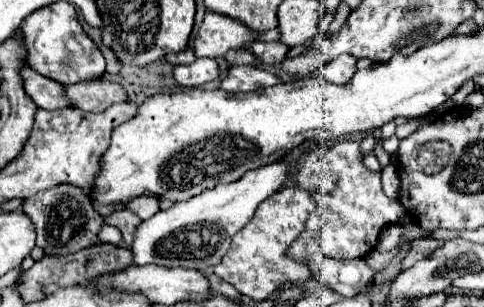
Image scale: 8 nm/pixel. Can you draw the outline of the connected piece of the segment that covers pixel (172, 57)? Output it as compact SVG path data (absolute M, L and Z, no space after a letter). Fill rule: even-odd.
M188 47L186 51L178 51L178 53L168 53L166 55L166 61L172 63L172 65L188 65L188 63L194 63L194 51Z

